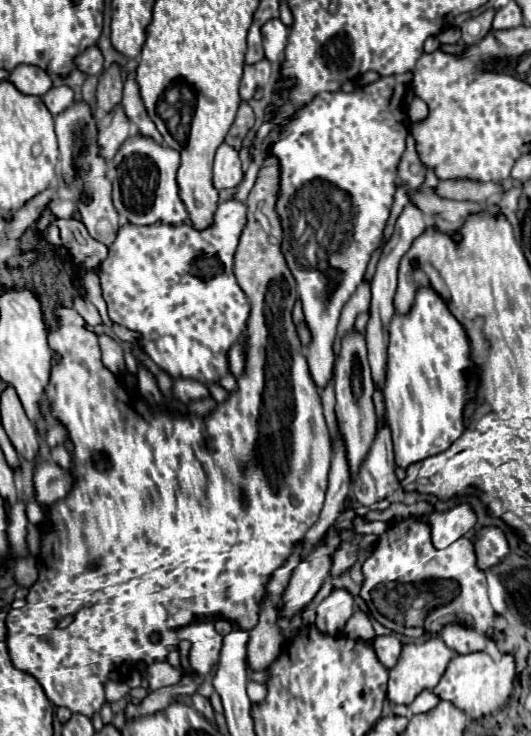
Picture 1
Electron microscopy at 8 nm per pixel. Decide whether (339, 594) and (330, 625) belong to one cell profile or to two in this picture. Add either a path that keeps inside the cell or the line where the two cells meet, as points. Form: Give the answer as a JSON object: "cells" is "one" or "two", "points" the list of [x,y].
{"cells":"one","points":[[335,610]]}

